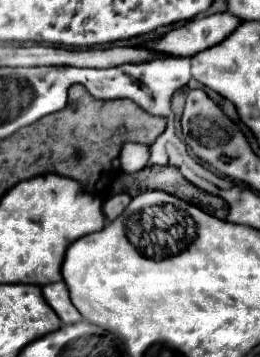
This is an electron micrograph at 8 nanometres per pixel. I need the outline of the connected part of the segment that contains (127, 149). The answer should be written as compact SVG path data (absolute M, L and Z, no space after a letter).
M125 143L118 157L119 173L131 174L143 169L150 157L149 147L141 143Z

